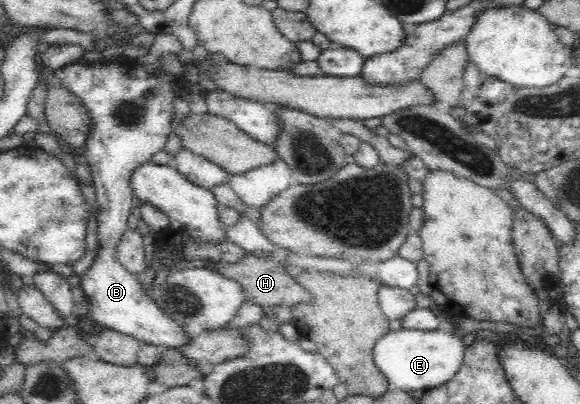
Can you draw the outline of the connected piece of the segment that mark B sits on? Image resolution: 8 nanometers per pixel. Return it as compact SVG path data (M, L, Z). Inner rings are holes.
M122 55L122 57L116 57L116 59L108 58L105 60L103 58L97 63L81 63L80 60L81 59L78 59L78 61L76 62L68 63L62 68L54 68L53 72L54 76L56 76L56 78L58 79L58 85L60 85L61 88L64 88L68 92L72 93L80 102L82 102L82 106L85 108L86 111L88 111L89 117L91 118L91 127L88 133L88 137L86 137L86 141L84 141L84 155L88 160L89 166L91 167L91 172L93 175L93 188L94 190L96 190L96 198L98 200L98 209L95 215L95 218L97 220L96 231L98 249L96 250L96 254L94 256L92 265L90 265L89 269L85 271L84 274L79 276L76 280L80 289L82 289L82 293L84 293L85 295L84 300L88 302L88 310L91 311L89 317L92 318L95 321L95 323L100 323L104 325L104 327L115 330L116 332L130 335L136 340L140 340L142 343L165 348L180 347L180 345L186 345L186 343L188 343L188 341L190 341L191 339L188 337L188 333L184 330L185 327L182 327L180 324L178 324L176 320L164 314L164 312L162 312L162 309L156 306L156 302L152 300L150 294L146 293L146 290L144 290L144 286L142 286L142 284L138 282L137 275L128 272L128 270L124 268L124 266L120 263L120 260L117 258L117 245L119 244L120 238L124 235L124 232L127 230L126 224L131 214L130 209L132 209L133 190L132 187L129 185L128 177L130 177L130 173L132 173L132 171L134 171L136 167L139 167L139 165L142 165L143 163L150 162L152 156L155 153L158 153L159 151L162 151L164 149L164 145L167 139L170 135L173 134L174 131L174 103L176 98L179 97L182 99L182 97L185 95L185 93L183 93L183 86L186 86L187 83L183 82L187 82L187 80L183 76L173 78L164 71L157 74L149 73L149 71L146 68L141 67L137 63L134 57L129 58L125 55Z

